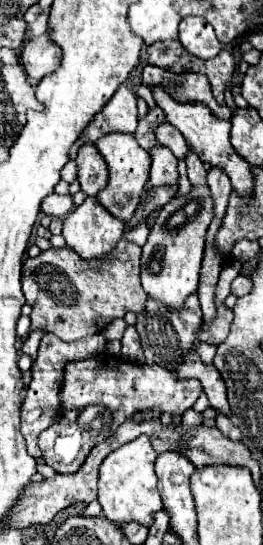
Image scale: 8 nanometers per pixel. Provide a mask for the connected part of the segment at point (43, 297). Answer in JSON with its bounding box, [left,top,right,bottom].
[22,238,146,342]

